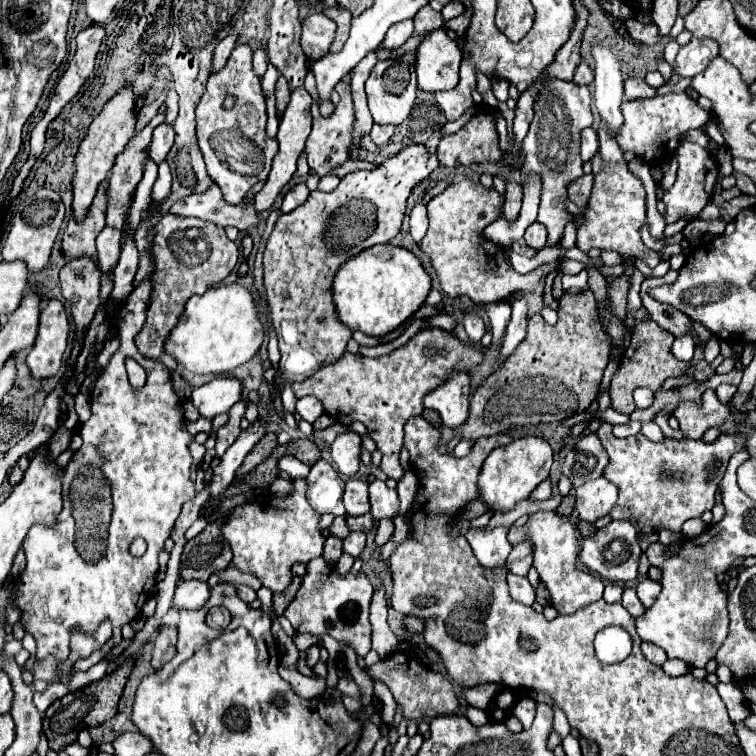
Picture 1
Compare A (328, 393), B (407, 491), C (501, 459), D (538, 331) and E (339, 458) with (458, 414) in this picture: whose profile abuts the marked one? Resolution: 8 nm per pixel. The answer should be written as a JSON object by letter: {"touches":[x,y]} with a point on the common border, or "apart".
{"A":{"touches":[443,383]},"B":"apart","C":"apart","D":{"touches":[464,421]},"E":"apart"}

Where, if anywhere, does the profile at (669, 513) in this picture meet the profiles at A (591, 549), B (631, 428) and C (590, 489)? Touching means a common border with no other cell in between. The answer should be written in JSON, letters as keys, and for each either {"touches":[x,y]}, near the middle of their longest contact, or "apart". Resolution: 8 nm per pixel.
{"A":{"touches":[627,521]},"B":{"touches":[623,436]},"C":{"touches":[616,492]}}

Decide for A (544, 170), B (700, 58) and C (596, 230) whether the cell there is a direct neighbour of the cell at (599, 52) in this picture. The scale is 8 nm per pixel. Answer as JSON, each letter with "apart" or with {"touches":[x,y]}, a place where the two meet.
{"A":{"touches":[591,95]},"B":"apart","C":{"touches":[607,132]}}

